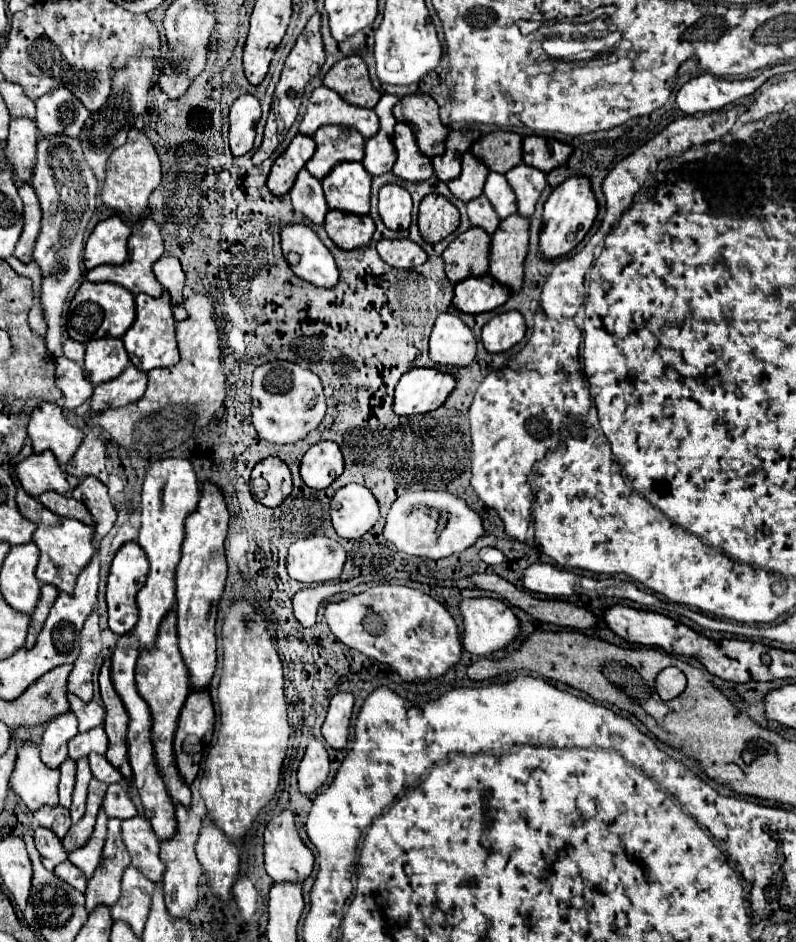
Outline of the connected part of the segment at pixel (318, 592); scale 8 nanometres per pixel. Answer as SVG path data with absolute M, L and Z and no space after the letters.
M320 583L320 585L314 585L314 587L300 589L300 591L294 595L294 599L292 599L296 619L298 619L304 627L312 627L312 625L316 623L318 605L320 605L322 601L326 601L330 595L338 593L338 591L340 591L340 585L338 585L338 583Z

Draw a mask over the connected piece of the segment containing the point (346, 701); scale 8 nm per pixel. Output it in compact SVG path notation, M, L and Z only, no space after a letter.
M336 693L330 701L328 715L326 715L326 721L322 727L322 735L332 749L344 749L346 747L352 707L354 707L354 695L352 693Z

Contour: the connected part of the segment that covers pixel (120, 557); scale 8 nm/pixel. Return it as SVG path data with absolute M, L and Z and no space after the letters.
M134 541L120 547L120 551L114 555L108 575L108 587L106 587L106 601L108 601L108 621L110 629L116 635L126 635L138 621L138 607L136 607L136 593L144 585L148 575L148 559L142 551L142 547Z

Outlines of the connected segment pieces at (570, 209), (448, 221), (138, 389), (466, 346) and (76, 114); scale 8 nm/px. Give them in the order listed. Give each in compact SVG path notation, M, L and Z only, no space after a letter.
M570 177L562 185L558 185L548 201L544 203L542 213L542 231L540 231L540 251L542 257L552 261L556 257L562 257L570 253L590 231L594 219L598 213L598 205L594 199L594 193L590 189L590 181L586 177Z
M432 193L422 199L418 227L420 227L420 235L426 243L430 243L430 245L440 243L458 225L460 225L460 213L446 197Z
M128 365L116 379L94 387L92 401L102 401L104 407L124 407L138 401L146 391L146 373Z
M442 313L430 335L430 359L436 365L466 367L474 361L476 339L472 331L454 315Z
M54 87L36 99L36 125L42 135L64 133L76 137L90 115L92 113L66 87Z

